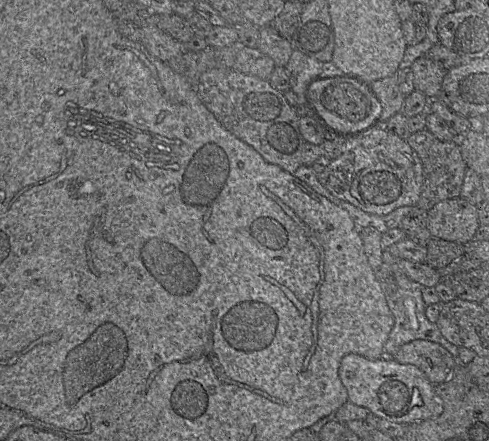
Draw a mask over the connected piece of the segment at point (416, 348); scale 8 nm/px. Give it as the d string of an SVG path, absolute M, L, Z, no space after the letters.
M417 339L406 343L402 345L392 356L385 357L391 357L400 364L411 364L416 366L423 372L432 385L446 381L452 374L457 363L459 363L456 358L454 358L438 343L422 339Z

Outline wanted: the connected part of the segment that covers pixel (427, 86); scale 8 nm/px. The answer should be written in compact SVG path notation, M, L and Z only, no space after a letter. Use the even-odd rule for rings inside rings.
M427 56L417 58L410 68L415 90L429 100L438 98L446 71Z

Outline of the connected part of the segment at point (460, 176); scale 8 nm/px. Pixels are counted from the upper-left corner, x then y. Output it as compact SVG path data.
M423 129L411 133L406 141L419 157L423 170L423 185L416 206L429 211L440 201L459 197L468 167L462 158L458 140L441 141Z

